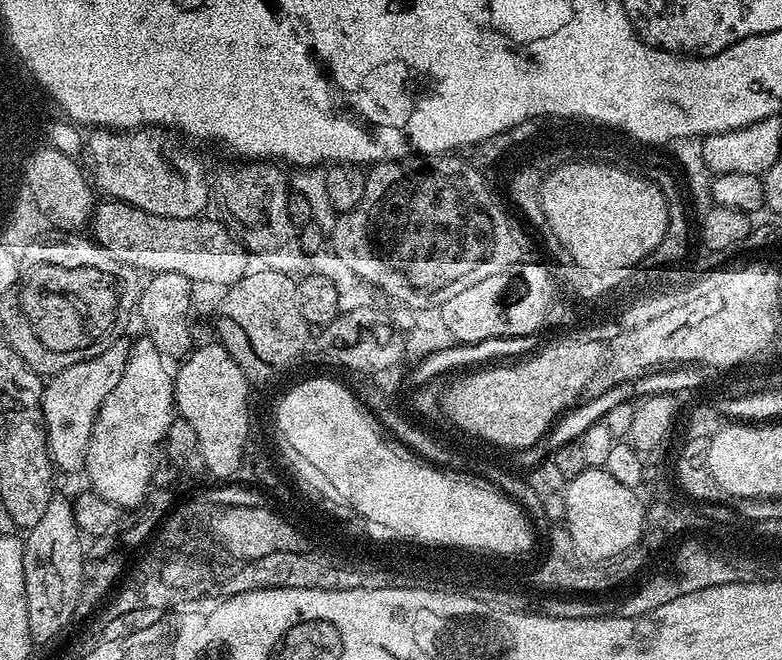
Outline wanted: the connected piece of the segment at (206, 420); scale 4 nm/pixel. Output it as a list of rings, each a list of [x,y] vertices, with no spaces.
[[[219,342],[193,347],[181,364],[184,365],[180,373],[177,371],[174,376],[175,411],[179,419],[190,422],[194,431],[199,432],[204,454],[211,464],[207,475],[222,482],[236,469],[236,460],[240,460],[240,444],[246,443],[244,410],[248,404],[244,401],[244,392],[250,387],[250,381]]]

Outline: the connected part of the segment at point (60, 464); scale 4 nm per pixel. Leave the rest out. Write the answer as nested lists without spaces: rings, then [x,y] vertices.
[[[121,338],[102,354],[86,362],[78,362],[66,370],[56,373],[43,385],[43,405],[45,426],[48,435],[48,450],[52,463],[60,472],[76,472],[88,463],[88,447],[92,437],[92,427],[100,408],[110,398],[114,386],[128,365],[130,344]]]

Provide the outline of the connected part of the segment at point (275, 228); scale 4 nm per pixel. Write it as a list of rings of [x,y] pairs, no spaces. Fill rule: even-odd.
[[[253,161],[241,164],[238,168],[230,168],[220,176],[220,194],[227,212],[233,220],[242,228],[241,241],[251,253],[260,253],[266,256],[265,260],[269,267],[278,269],[280,272],[293,273],[294,268],[305,259],[301,250],[299,233],[296,225],[289,216],[288,204],[288,180],[277,169],[275,163],[269,161]]]

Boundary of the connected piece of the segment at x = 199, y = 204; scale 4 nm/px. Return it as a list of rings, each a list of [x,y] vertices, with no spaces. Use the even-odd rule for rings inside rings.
[[[92,130],[89,132],[82,156],[83,159],[88,159],[86,172],[91,183],[99,191],[101,188],[105,192],[105,197],[132,204],[144,212],[166,218],[199,217],[205,211],[203,208],[208,204],[208,180],[204,177],[204,164],[198,157],[183,152],[170,137],[163,136],[168,134],[160,130]]]

